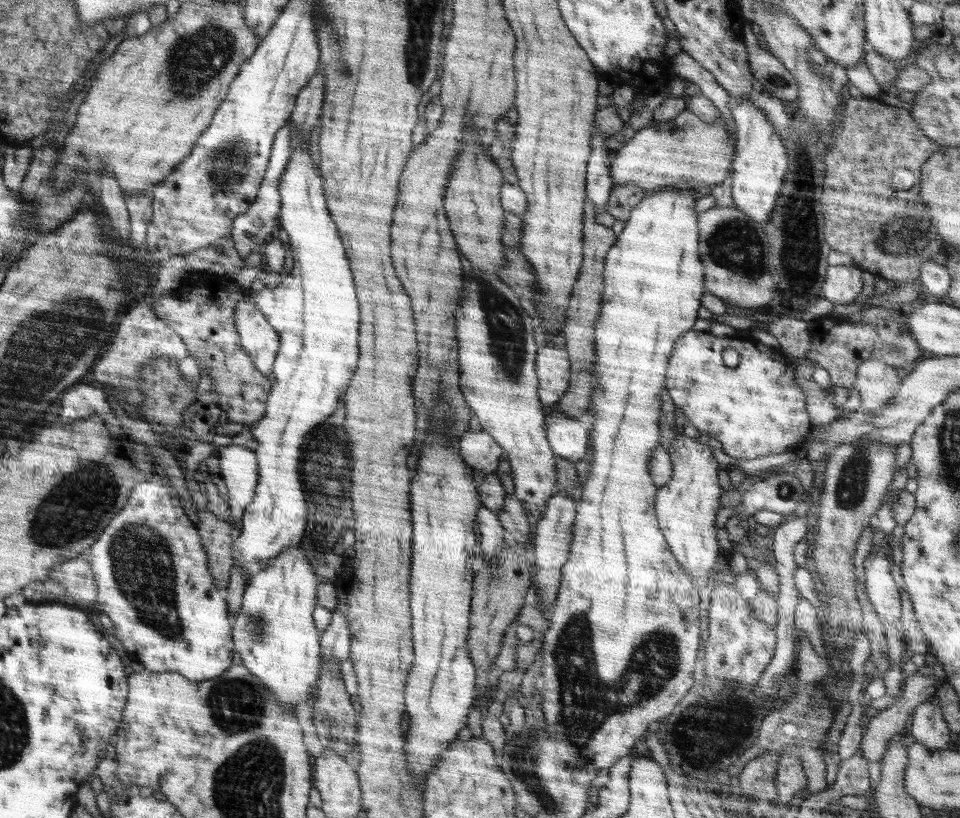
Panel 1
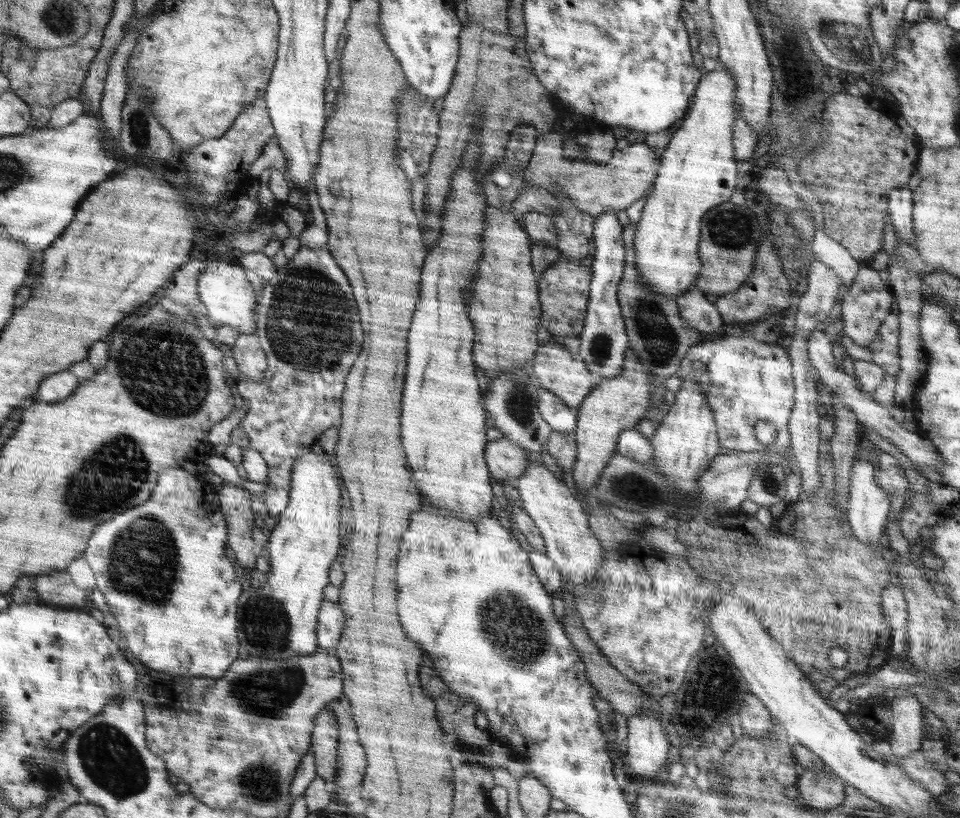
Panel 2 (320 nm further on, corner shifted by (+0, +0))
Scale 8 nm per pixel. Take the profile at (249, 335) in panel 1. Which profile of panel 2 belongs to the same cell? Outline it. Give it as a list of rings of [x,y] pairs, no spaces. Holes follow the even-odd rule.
[[[210,258],[206,262],[204,272],[199,274],[197,297],[206,307],[206,317],[212,326],[223,325],[227,329],[238,329],[241,336],[252,336],[256,334],[254,332],[256,326],[252,326],[252,322],[256,320],[256,313],[254,313],[256,296],[242,268],[240,265],[228,264],[218,258]]]

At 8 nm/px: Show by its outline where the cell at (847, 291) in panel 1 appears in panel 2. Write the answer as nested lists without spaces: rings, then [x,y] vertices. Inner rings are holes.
[[[866,264],[860,268],[854,277],[854,283],[846,292],[842,300],[842,322],[844,332],[848,338],[852,338],[854,344],[871,346],[878,338],[881,322],[884,322],[891,307],[895,304],[894,293],[890,292],[889,286],[882,280],[878,271],[873,270]]]

